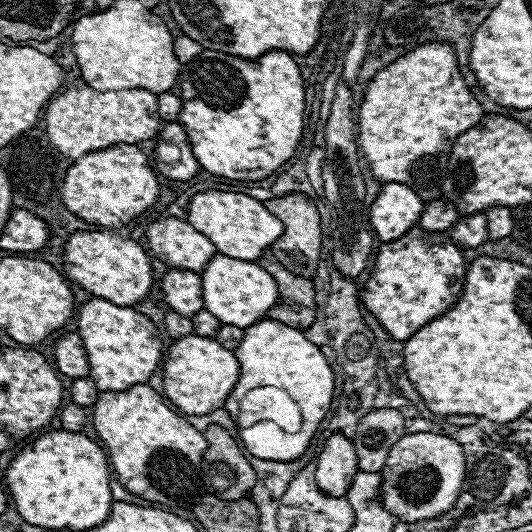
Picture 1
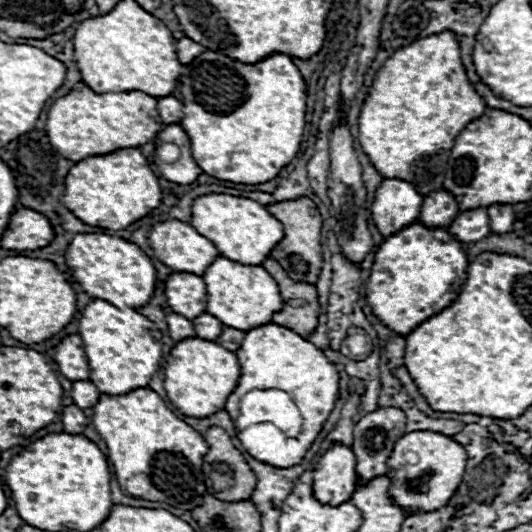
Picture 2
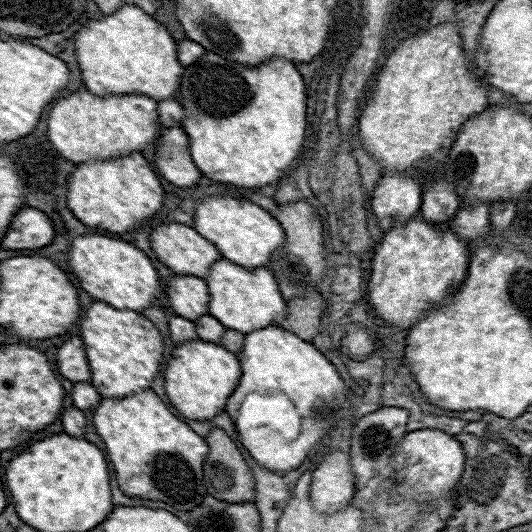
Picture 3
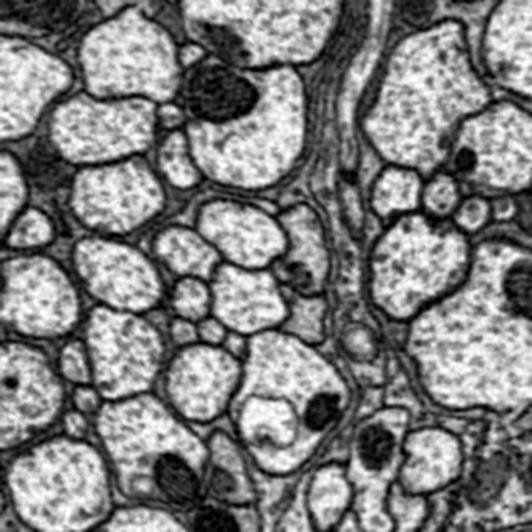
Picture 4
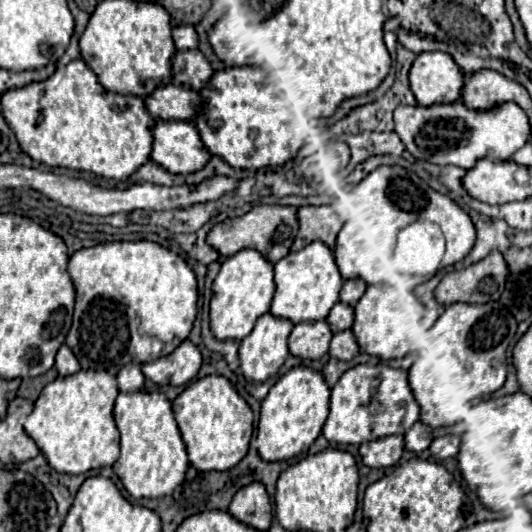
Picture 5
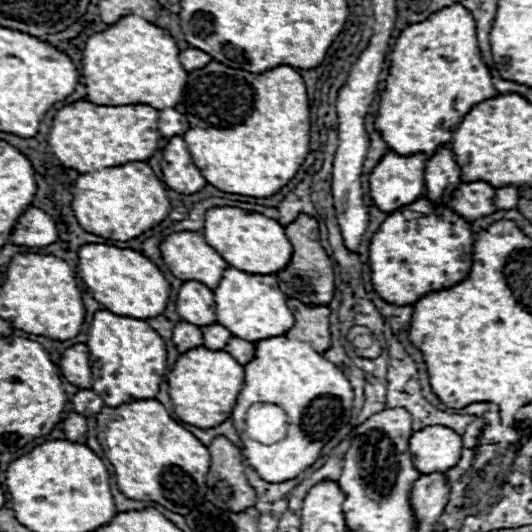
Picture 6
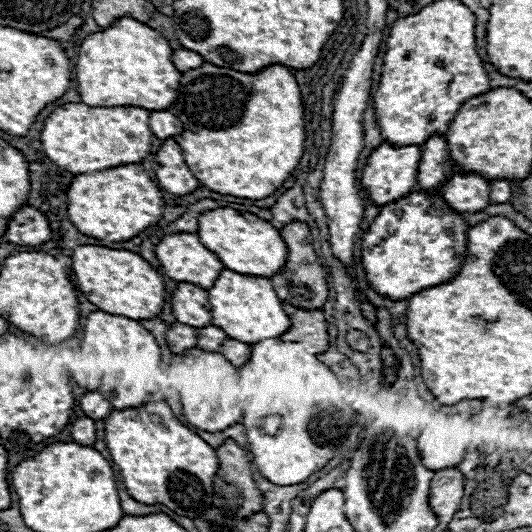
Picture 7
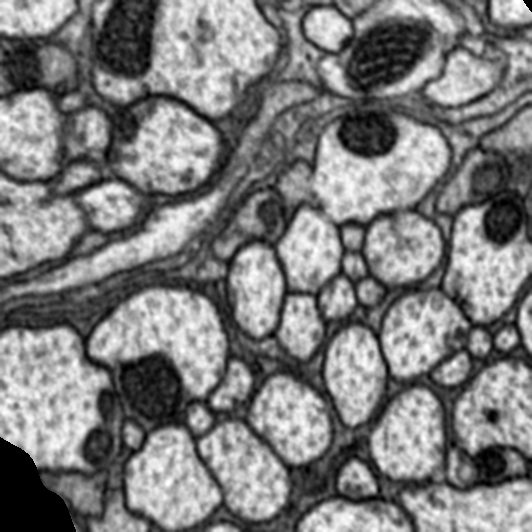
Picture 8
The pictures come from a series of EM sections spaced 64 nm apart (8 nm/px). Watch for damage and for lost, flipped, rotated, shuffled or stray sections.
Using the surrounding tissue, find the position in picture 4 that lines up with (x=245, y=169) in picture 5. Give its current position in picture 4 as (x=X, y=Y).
(x=369, y=252)

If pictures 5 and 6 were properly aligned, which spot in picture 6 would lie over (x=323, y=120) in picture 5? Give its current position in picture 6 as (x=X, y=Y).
(x=403, y=339)

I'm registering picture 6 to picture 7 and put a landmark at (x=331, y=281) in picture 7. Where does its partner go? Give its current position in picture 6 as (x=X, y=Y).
(x=338, y=282)

